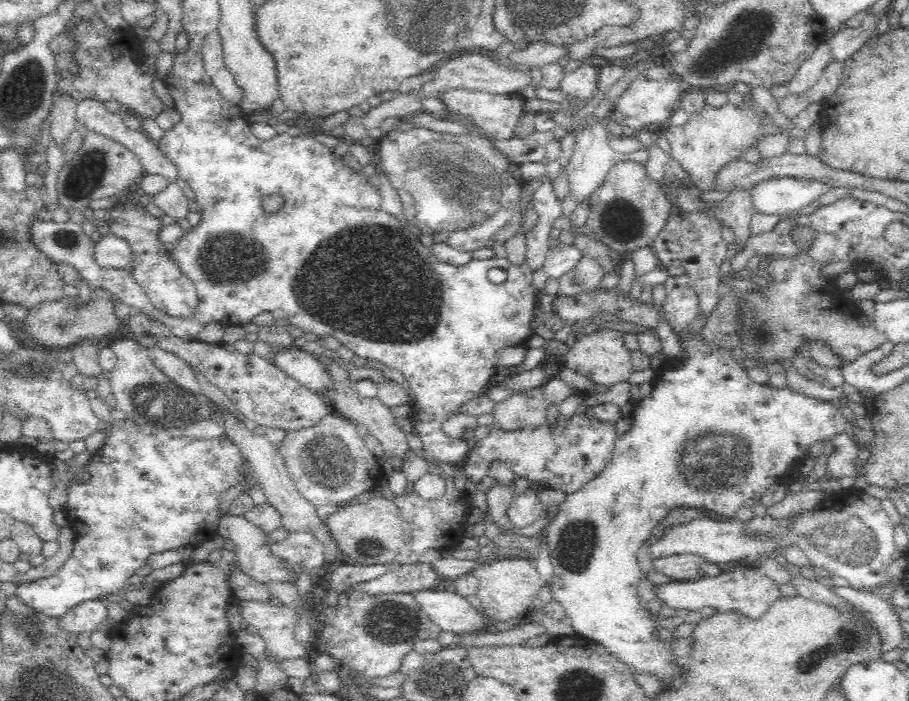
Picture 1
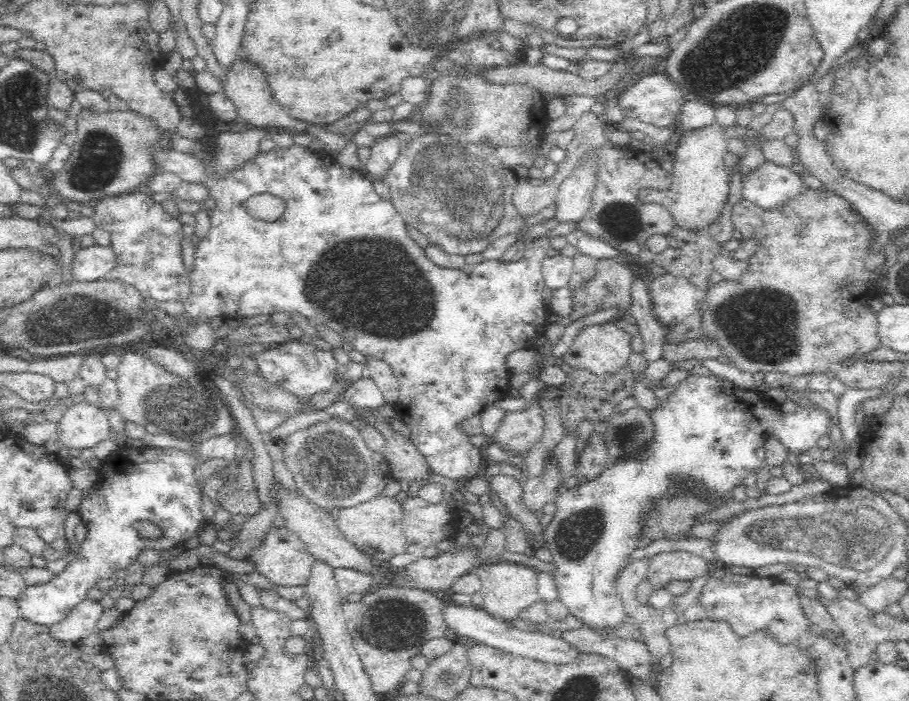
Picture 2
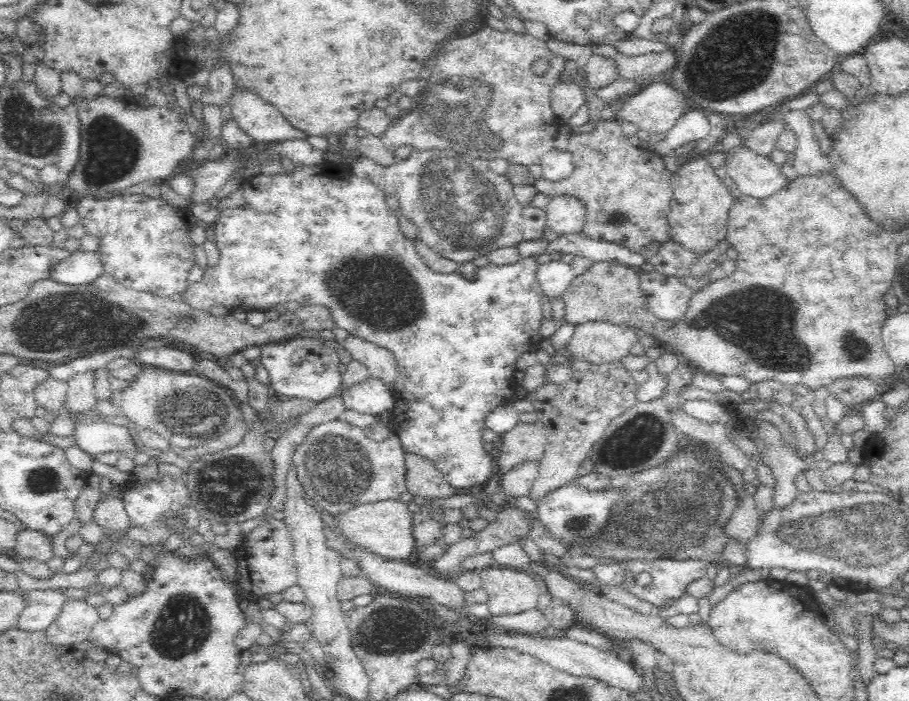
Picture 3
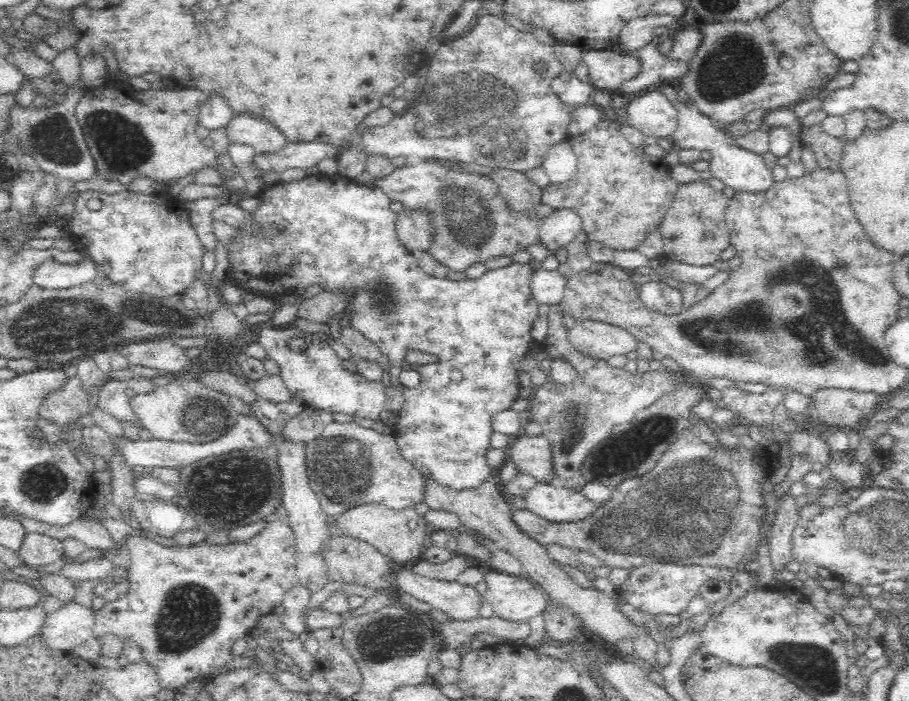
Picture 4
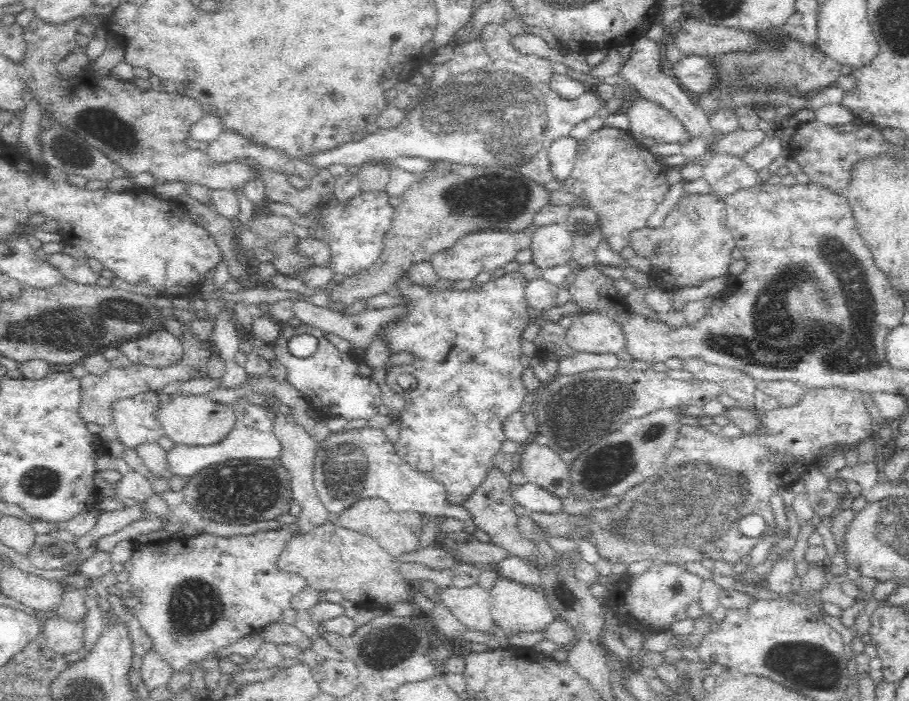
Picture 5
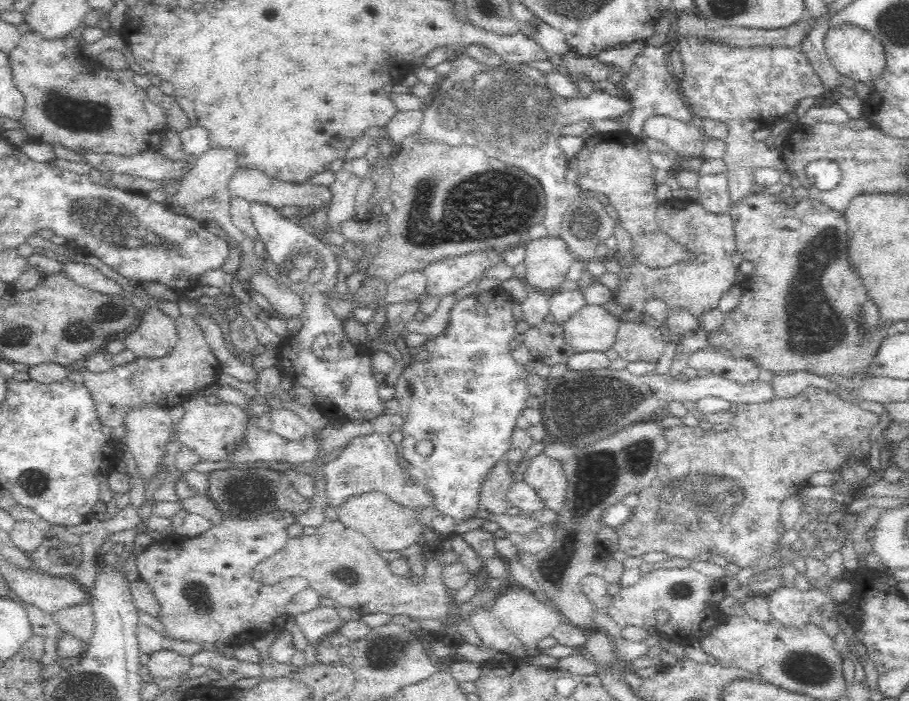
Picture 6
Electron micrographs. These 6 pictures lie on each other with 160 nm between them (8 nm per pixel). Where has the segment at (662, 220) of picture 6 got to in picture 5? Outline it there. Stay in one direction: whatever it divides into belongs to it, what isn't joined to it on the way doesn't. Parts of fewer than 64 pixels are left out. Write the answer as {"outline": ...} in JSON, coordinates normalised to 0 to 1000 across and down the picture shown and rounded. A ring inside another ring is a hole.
{"outline":[[[752,275],[733,305],[726,324],[696,328],[692,337],[692,351],[702,368],[708,368],[715,377],[712,394],[717,405],[726,405],[725,411],[737,417],[770,408],[783,397],[799,394],[810,359],[807,335],[799,317],[798,287],[781,275]],[[719,348],[730,348],[733,357],[724,357],[724,362],[719,362]]]}

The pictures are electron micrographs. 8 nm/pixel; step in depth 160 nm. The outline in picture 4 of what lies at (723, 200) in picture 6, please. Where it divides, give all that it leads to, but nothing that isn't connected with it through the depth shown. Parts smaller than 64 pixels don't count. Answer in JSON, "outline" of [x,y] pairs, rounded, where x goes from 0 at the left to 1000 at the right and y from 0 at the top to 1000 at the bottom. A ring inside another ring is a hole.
{"outline":[[[671,70],[642,73],[640,84],[648,98],[647,116],[653,126],[679,131],[686,117],[700,113],[707,100],[706,86],[694,80],[675,78]],[[750,134],[749,138],[750,143],[741,148],[746,158],[744,188],[740,188],[735,197],[726,197],[723,203],[724,208],[733,215],[739,214],[739,217],[746,217],[752,211],[781,217],[783,220],[780,235],[781,251],[794,258],[799,264],[801,275],[834,275],[845,271],[853,261],[849,244],[840,234],[836,221],[812,211],[801,185],[790,184],[787,175],[770,157],[767,157],[754,136]]]}

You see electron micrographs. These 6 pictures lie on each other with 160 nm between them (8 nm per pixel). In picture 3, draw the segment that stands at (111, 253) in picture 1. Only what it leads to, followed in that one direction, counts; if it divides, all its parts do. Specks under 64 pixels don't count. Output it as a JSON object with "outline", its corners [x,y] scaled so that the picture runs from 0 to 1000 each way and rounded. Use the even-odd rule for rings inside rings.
{"outline":[[[87,357],[59,375],[54,385],[53,397],[66,405],[86,408],[103,402],[105,397],[114,389],[107,359]]]}

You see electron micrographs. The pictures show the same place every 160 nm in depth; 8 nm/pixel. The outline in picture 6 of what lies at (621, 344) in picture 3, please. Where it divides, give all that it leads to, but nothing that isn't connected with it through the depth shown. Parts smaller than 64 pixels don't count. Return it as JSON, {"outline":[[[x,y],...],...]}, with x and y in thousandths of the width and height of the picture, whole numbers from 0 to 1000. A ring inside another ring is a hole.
{"outline":[[[646,432],[618,464],[620,485],[635,502],[667,502],[683,459],[662,434]]]}

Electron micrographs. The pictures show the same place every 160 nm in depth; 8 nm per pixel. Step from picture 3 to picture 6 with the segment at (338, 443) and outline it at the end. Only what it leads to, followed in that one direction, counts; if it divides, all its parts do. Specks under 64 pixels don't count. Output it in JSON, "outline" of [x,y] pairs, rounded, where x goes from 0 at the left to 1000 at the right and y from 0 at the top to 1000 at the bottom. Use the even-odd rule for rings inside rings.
{"outline":[[[409,616],[407,621],[387,625],[371,653],[354,662],[360,713],[372,725],[383,709],[403,700],[418,700],[453,728],[458,725],[477,728],[477,719],[470,708],[470,702],[452,690],[448,672],[437,663],[437,649],[437,636],[428,621]]]}

